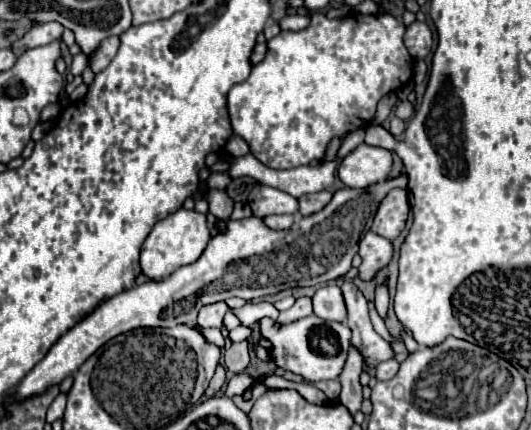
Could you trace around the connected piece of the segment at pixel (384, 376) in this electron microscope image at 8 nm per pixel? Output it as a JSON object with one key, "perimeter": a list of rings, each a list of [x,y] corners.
{"perimeter":[[[388,359],[388,361],[384,361],[384,363],[380,363],[378,367],[376,367],[376,379],[378,381],[388,381],[388,379],[392,379],[396,373],[398,373],[398,361],[396,359]]]}

